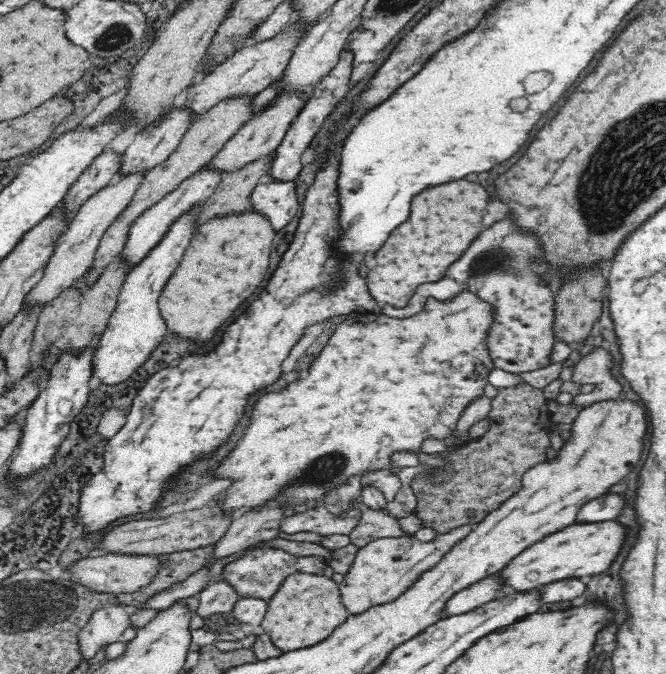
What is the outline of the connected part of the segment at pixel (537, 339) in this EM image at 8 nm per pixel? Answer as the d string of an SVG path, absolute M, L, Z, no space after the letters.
M502 220L490 230L482 232L474 240L474 244L462 254L462 258L448 268L442 280L422 284L412 296L408 308L398 310L390 304L384 304L382 314L390 318L410 318L418 314L424 298L434 296L438 300L446 300L466 286L478 296L482 296L486 302L496 304L494 326L490 330L489 338L490 357L496 368L520 374L548 366L549 354L556 342L552 333L556 293L552 294L536 280L536 272L540 272L540 266L532 262L532 256L538 254L538 250L540 248L532 236L518 234L518 230L508 220Z

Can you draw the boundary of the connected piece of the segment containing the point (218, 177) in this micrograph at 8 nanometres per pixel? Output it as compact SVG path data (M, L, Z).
M205 164L193 175L188 176L186 180L182 180L182 182L178 184L174 190L166 194L162 200L158 200L158 202L154 203L154 206L142 212L140 217L134 220L134 224L128 228L128 238L122 250L122 255L131 262L131 268L134 268L134 266L142 260L141 258L154 245L162 240L162 236L168 232L168 228L170 228L170 224L172 224L174 220L178 220L184 212L188 212L190 206L194 206L196 203L206 202L227 173L228 172L222 171L222 169L218 169L218 167Z

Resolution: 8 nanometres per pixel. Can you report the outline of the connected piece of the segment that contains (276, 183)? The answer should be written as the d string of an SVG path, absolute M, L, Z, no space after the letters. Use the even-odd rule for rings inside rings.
M268 177L252 192L253 208L273 222L276 230L286 227L298 214L300 202L296 194L296 184L297 180L282 181Z

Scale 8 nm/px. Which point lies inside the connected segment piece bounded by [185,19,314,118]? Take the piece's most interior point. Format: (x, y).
(251, 69)

